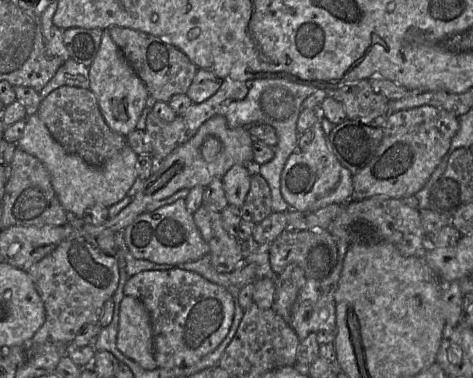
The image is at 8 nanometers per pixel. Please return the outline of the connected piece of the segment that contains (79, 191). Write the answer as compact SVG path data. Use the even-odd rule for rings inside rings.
M37 114L27 116L25 120L25 128L16 145L43 163L50 174L54 191L67 212L83 219L85 211L89 207L99 204L109 208L127 196L128 191L138 177L138 155L129 145L126 145L118 154L102 165L92 166L78 155L65 151L55 141Z

